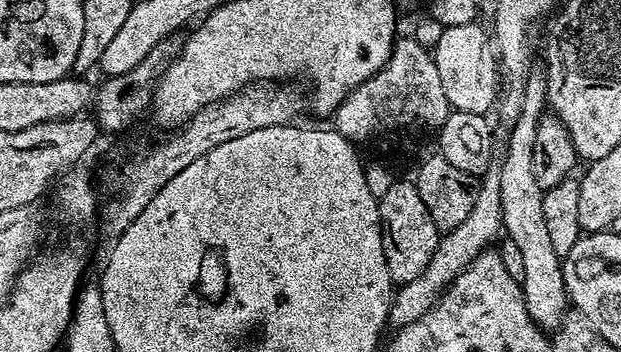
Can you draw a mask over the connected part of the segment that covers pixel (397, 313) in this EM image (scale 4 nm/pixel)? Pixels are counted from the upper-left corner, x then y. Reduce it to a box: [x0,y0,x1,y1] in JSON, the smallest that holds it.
[389,168,502,328]

